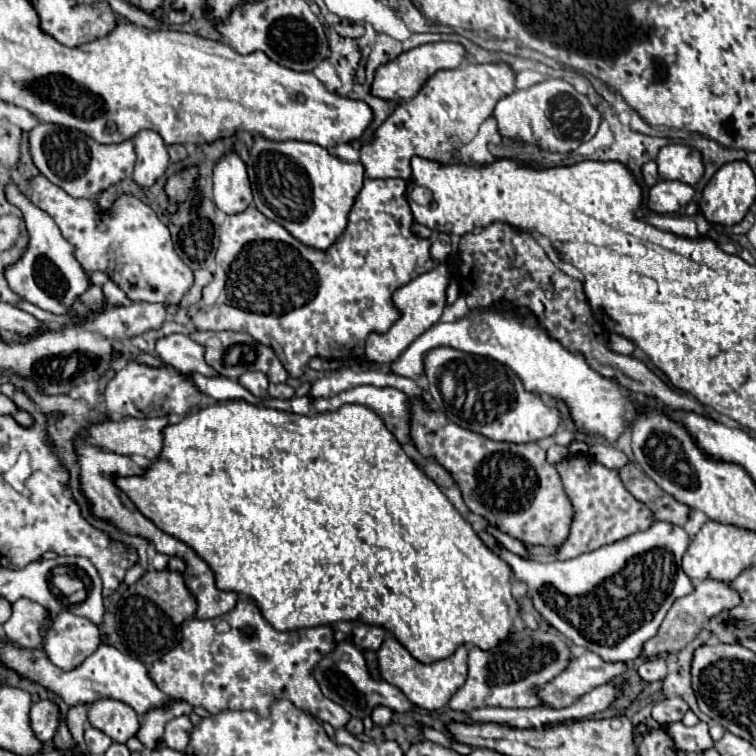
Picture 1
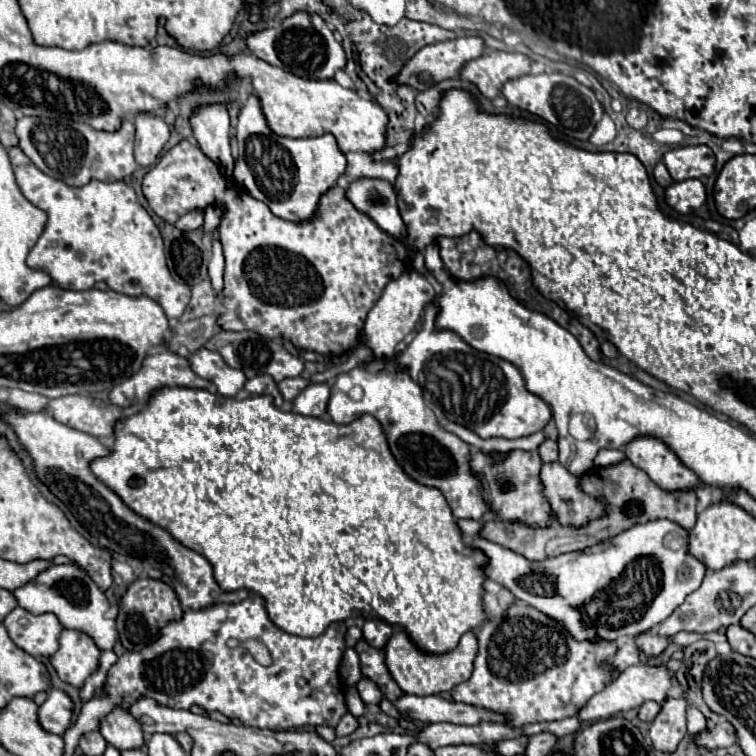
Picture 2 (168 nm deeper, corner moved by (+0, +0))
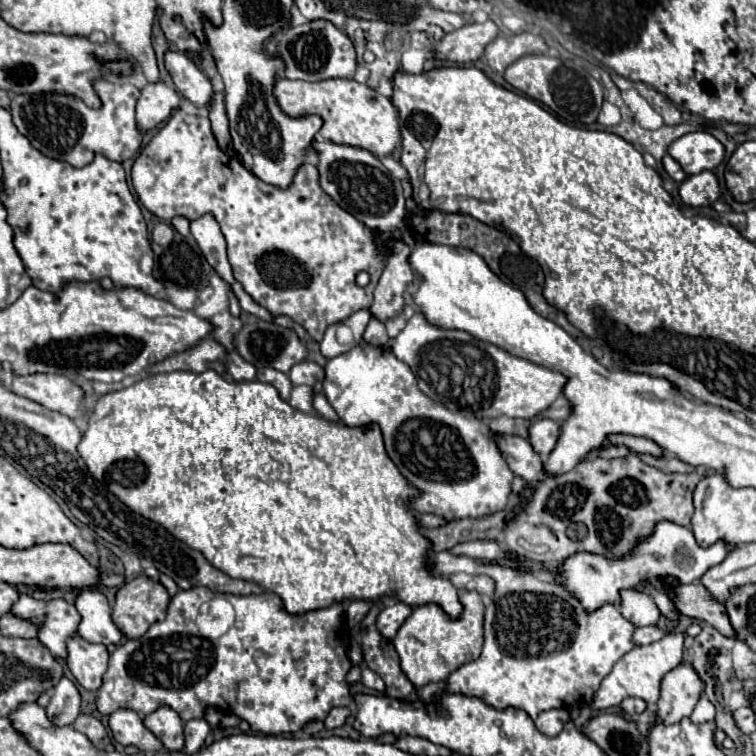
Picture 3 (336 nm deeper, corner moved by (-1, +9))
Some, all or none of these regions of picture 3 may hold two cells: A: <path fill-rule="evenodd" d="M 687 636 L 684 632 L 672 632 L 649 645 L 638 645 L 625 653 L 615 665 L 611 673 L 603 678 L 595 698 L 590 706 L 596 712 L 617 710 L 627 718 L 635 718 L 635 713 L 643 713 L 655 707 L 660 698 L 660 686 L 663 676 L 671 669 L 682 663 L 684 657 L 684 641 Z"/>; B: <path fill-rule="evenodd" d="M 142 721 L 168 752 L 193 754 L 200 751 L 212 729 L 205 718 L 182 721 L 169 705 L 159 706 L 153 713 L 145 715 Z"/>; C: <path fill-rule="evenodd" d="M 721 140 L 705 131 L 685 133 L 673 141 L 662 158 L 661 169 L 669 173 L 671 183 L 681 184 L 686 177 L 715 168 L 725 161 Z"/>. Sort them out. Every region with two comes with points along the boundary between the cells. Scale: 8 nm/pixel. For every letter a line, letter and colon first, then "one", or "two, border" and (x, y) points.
A: two, border (649, 707), (639, 697), (628, 697), (619, 704), (618, 709)
B: two, border (184, 722), (183, 736), (183, 750)
C: two, border (667, 154), (678, 164), (688, 175)

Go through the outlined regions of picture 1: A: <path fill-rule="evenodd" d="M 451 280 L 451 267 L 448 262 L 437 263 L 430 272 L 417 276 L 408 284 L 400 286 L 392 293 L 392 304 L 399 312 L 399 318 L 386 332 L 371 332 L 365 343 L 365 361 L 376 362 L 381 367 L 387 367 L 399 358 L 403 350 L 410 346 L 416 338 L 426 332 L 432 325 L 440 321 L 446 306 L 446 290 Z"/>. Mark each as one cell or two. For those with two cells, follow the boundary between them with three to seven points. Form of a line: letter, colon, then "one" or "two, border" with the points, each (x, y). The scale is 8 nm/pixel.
A: one

